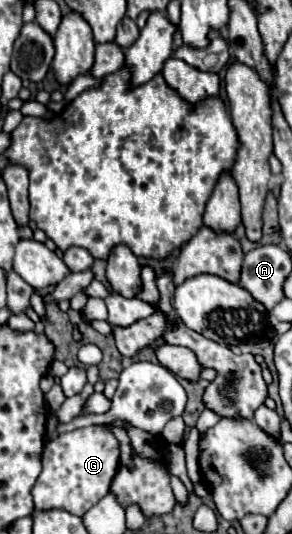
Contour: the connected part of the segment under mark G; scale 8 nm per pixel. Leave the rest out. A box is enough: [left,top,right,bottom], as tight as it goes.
[32,425,120,517]

